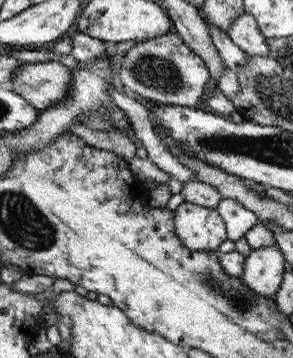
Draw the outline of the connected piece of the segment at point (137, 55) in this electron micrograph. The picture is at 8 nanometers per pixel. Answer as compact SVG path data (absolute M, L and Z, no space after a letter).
M171 32L132 46L120 59L119 65L119 77L124 87L162 106L180 105L194 109L211 76L206 62L178 34Z

